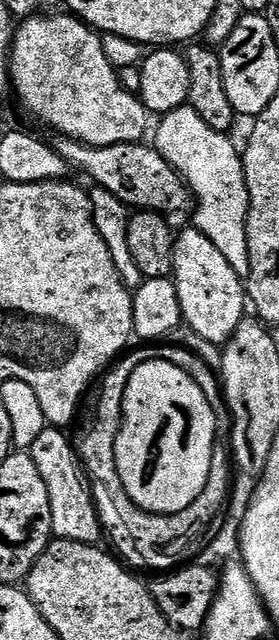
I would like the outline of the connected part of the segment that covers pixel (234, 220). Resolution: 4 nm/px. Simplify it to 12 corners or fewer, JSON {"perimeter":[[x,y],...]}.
{"perimeter":[[192,106],[154,147],[194,198],[193,224],[246,279],[243,156]]}

